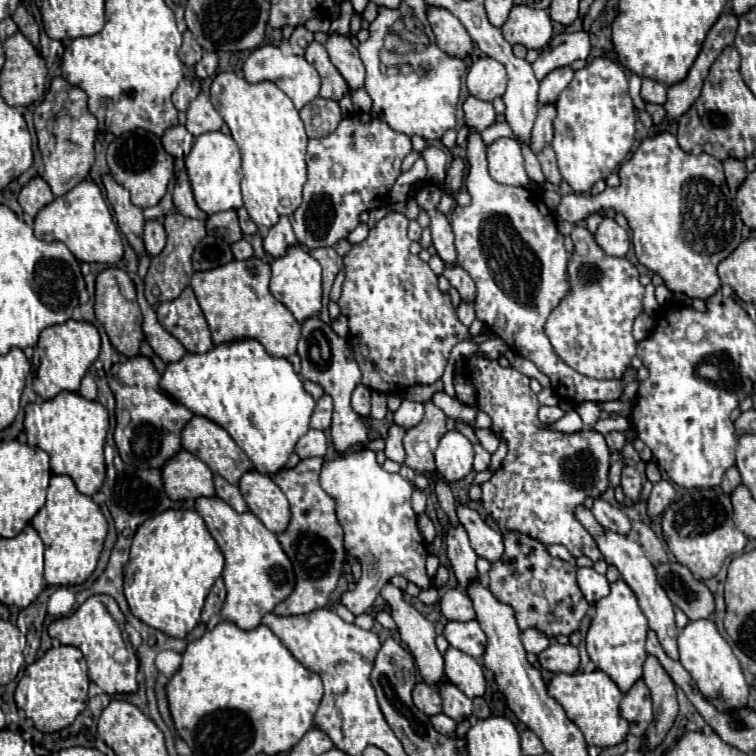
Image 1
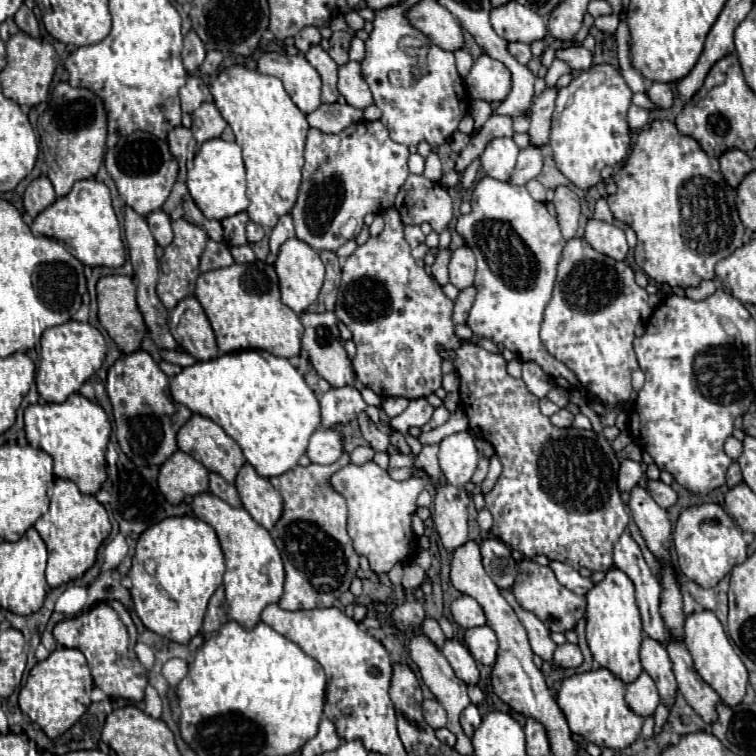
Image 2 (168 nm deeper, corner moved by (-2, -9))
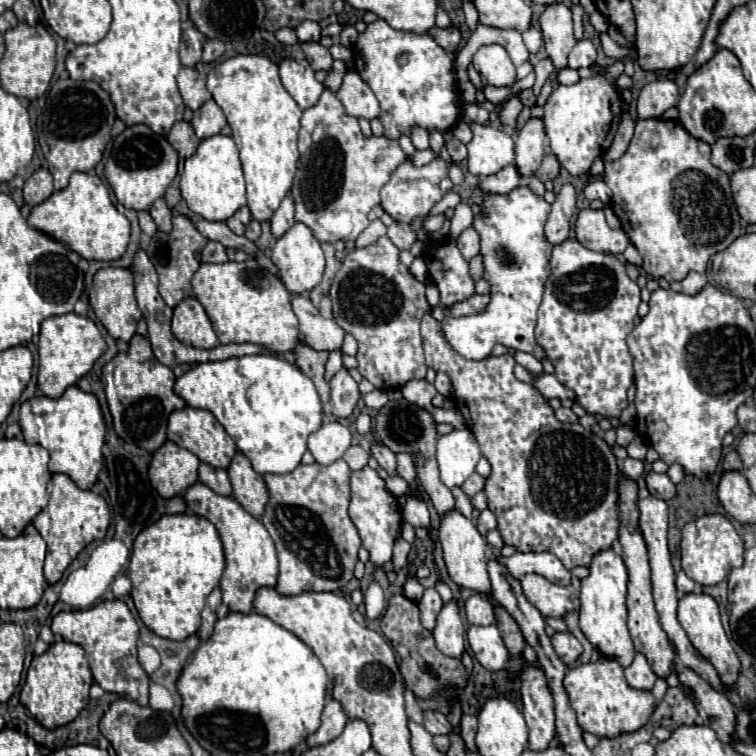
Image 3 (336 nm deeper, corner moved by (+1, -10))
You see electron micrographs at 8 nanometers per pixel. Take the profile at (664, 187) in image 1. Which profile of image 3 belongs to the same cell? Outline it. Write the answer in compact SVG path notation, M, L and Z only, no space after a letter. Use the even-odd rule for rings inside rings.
M638 120L626 154L614 162L606 162L604 166L604 182L612 190L612 210L644 260L642 270L654 280L684 280L692 270L704 274L708 260L716 252L726 250L742 234L740 216L730 192L730 178L710 162L710 146L692 138L678 120Z

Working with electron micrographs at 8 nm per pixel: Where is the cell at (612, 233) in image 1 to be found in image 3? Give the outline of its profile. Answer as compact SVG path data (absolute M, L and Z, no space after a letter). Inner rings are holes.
M580 210L576 224L576 240L594 252L604 252L604 254L622 254L624 248L630 244L626 232L620 230L612 230L604 218L602 210Z

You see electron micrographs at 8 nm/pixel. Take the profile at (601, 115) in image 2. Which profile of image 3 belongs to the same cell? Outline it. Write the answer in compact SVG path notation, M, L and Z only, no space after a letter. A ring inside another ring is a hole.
M602 74L582 78L576 84L558 84L544 104L544 128L550 150L572 176L590 176L590 168L612 144L622 116L622 96Z

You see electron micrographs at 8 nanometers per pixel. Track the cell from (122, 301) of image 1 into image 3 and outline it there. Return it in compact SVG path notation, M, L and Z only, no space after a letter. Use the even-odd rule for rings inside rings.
M102 268L94 276L94 286L90 290L90 304L94 308L94 314L102 322L102 326L108 330L108 334L114 340L130 342L130 338L136 334L136 324L142 318L142 312L134 298L134 282L132 272L126 268Z

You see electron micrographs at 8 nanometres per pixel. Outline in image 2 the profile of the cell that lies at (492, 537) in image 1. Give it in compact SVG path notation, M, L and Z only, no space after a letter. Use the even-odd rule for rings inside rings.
M487 537L481 541L481 555L483 567L495 585L501 589L511 589L517 577L517 563L511 557L509 547L499 539Z

